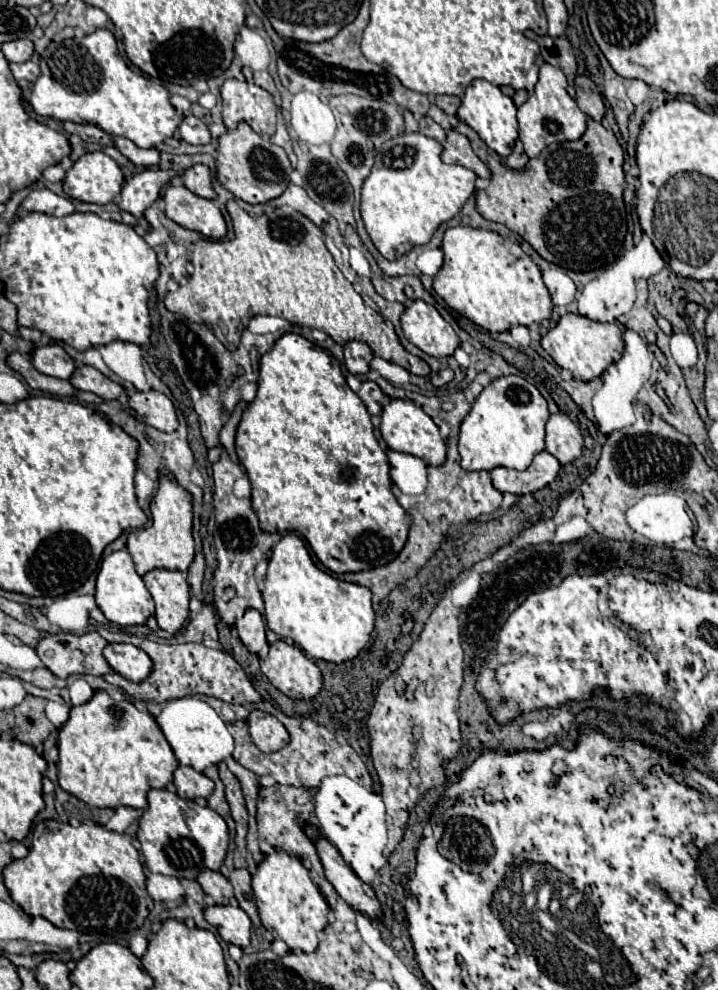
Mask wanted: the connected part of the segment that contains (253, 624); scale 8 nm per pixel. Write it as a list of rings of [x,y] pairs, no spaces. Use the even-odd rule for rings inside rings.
[[[248,608],[244,612],[242,618],[236,620],[236,630],[238,630],[238,636],[240,640],[246,644],[246,648],[252,652],[252,654],[258,654],[268,642],[266,642],[266,624],[262,620],[262,614],[254,608]]]

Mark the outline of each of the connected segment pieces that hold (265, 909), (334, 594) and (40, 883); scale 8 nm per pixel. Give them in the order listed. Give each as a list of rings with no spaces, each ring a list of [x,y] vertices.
[[[274,852],[266,856],[258,864],[256,874],[252,874],[252,890],[266,930],[280,936],[292,950],[316,950],[320,934],[328,924],[330,908],[298,857],[287,852]]]
[[[296,534],[284,536],[272,548],[262,598],[268,628],[282,638],[292,638],[296,646],[312,658],[334,664],[354,658],[366,646],[370,632],[374,630],[376,614],[372,608],[372,592],[366,586],[352,582],[344,582],[342,590],[340,580],[314,564],[306,544]]]
[[[44,820],[34,828],[34,840],[28,856],[12,860],[4,868],[4,884],[12,900],[30,916],[44,916],[54,926],[68,930],[120,936],[138,930],[154,906],[154,900],[146,892],[146,876],[138,858],[138,850],[132,846],[132,838],[128,834],[118,834],[98,824],[80,824],[74,828],[56,820]]]

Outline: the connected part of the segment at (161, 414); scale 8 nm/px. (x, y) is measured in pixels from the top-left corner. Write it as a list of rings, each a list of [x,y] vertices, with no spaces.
[[[132,390],[128,396],[128,406],[148,424],[162,432],[174,432],[178,426],[176,410],[170,398],[166,398],[162,392],[150,390],[150,392],[138,392]]]

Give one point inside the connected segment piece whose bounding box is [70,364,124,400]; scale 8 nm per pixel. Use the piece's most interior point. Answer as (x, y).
(87, 378)

